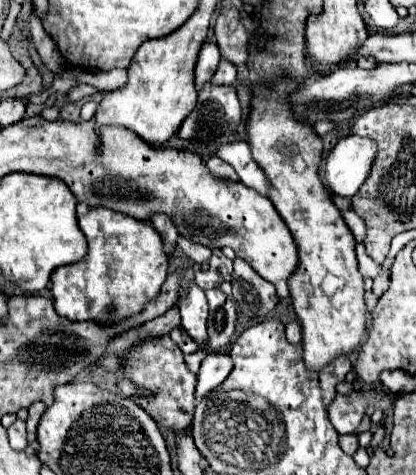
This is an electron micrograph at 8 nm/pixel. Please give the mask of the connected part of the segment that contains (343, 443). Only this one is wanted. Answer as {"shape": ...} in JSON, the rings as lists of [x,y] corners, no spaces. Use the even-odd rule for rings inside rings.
{"shape":[[[353,434],[339,435],[339,446],[343,448],[343,451],[353,456],[359,448],[358,437]]]}

